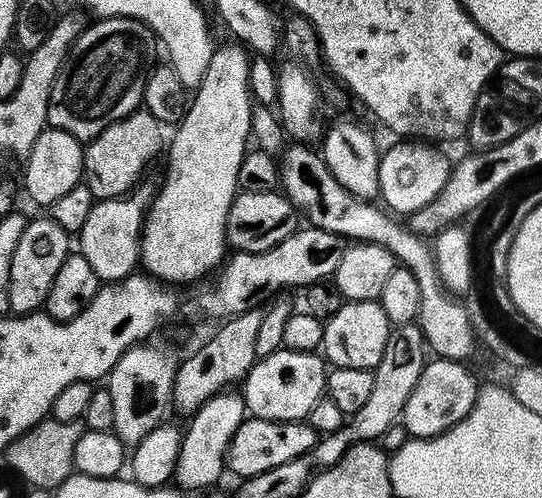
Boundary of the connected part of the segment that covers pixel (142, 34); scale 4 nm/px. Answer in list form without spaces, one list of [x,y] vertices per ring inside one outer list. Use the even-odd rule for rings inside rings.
[[[109,16],[89,23],[78,39],[72,43],[68,57],[56,76],[50,90],[47,127],[61,128],[82,142],[93,140],[106,126],[126,118],[141,107],[144,98],[144,84],[148,66],[148,43],[153,43],[153,33],[140,20],[131,20],[128,16]]]

